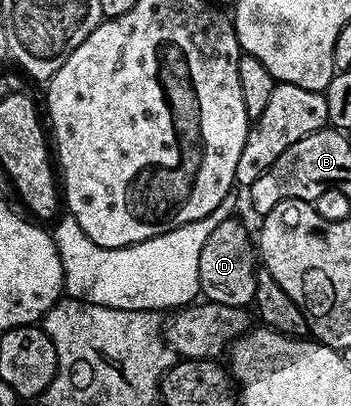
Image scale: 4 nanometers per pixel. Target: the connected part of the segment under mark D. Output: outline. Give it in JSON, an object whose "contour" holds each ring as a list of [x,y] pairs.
{"contour":[[[232,217],[221,221],[221,225],[217,225],[213,233],[209,233],[205,249],[201,249],[199,289],[202,298],[208,303],[246,308],[255,298],[257,247],[253,242],[252,232],[250,235],[246,225],[237,220],[238,218]]]}

